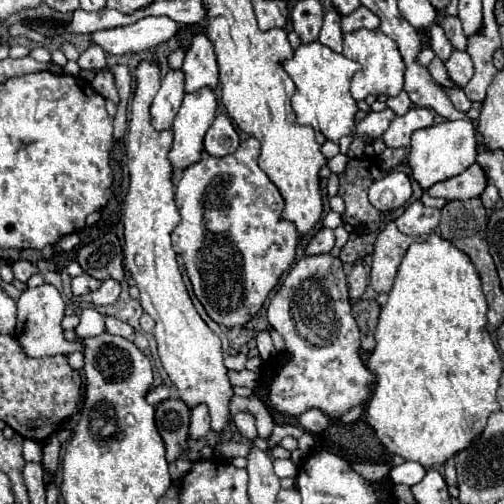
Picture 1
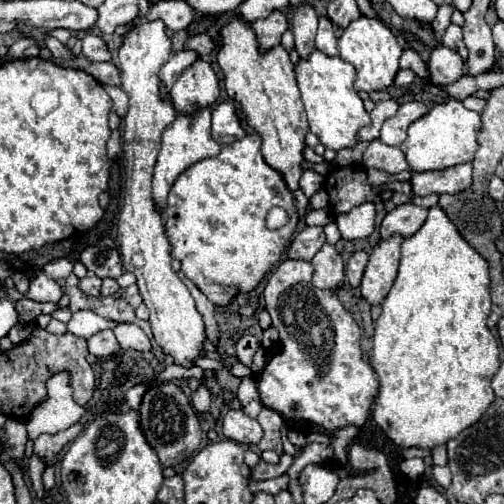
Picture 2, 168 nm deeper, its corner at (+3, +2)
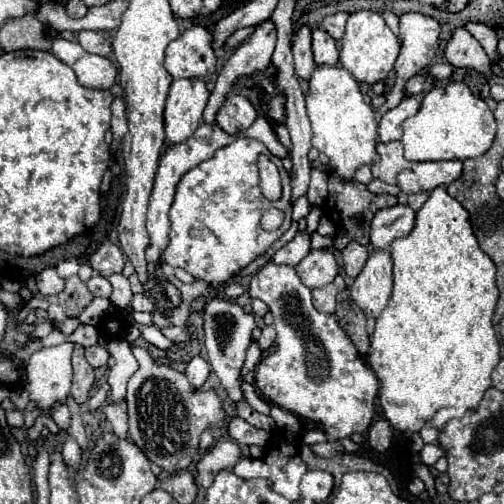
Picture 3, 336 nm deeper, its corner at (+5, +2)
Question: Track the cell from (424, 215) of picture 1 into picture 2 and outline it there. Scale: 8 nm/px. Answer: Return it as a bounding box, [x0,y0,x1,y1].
[380,202,428,240]

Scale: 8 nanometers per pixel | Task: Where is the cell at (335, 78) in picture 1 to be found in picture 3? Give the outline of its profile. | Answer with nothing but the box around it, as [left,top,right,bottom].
[306,64,378,180]

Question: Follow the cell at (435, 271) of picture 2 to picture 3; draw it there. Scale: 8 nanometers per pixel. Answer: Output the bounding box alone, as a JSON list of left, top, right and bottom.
[368,188,500,432]

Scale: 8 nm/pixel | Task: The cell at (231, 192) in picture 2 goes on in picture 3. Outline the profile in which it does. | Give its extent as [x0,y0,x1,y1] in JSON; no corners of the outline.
[162,138,292,288]

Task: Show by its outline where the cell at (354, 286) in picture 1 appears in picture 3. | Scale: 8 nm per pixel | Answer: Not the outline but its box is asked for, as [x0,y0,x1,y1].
[342,242,368,276]

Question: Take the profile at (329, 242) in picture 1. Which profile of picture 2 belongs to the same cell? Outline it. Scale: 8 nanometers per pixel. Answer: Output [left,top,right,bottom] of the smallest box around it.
[286,226,326,260]

